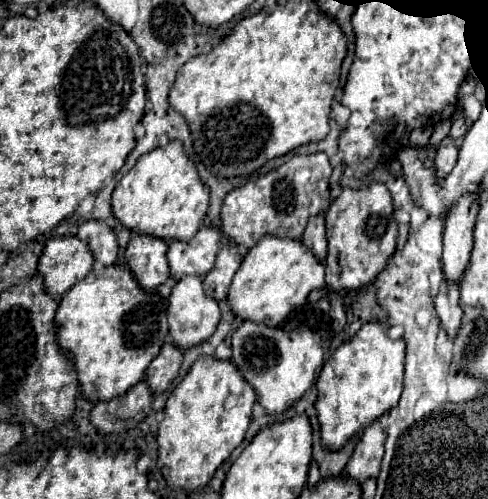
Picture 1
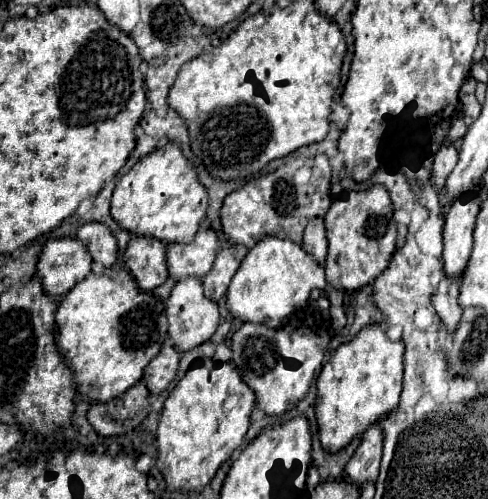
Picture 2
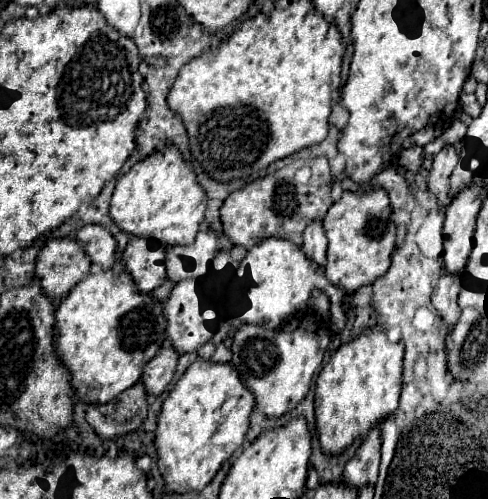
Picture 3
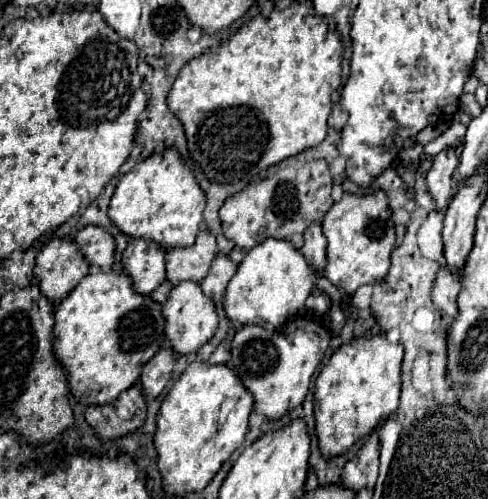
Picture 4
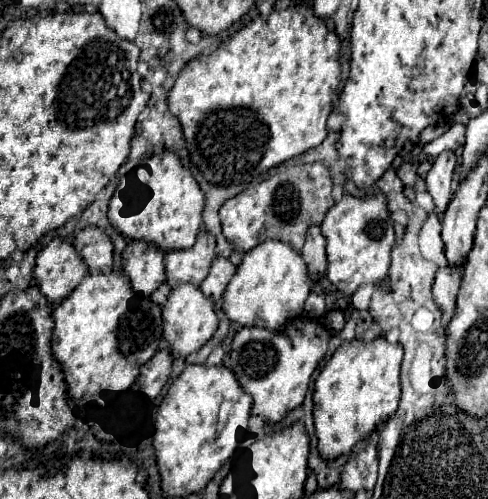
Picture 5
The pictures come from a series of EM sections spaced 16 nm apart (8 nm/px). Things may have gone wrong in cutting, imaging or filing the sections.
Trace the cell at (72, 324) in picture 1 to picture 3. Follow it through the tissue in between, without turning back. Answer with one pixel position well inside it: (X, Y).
(106, 331)

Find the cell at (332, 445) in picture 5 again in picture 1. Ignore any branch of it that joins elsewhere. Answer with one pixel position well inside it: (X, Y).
(365, 377)

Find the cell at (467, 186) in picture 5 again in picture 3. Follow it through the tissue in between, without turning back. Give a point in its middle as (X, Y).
(460, 218)

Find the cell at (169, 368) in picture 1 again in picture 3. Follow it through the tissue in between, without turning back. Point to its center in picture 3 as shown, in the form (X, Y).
(159, 371)

